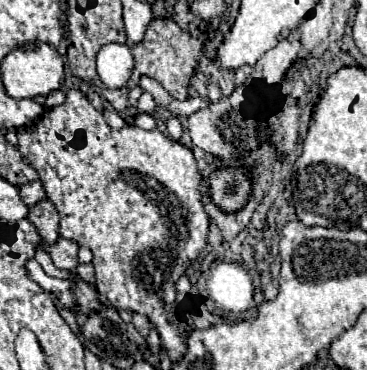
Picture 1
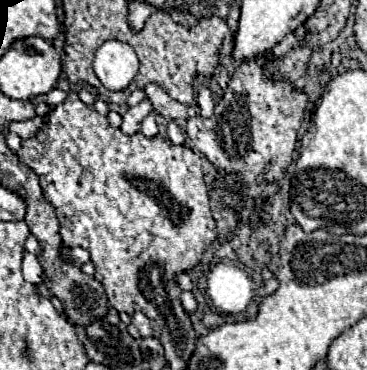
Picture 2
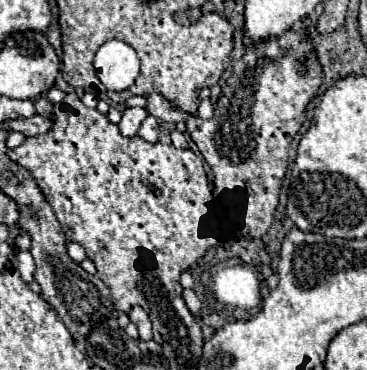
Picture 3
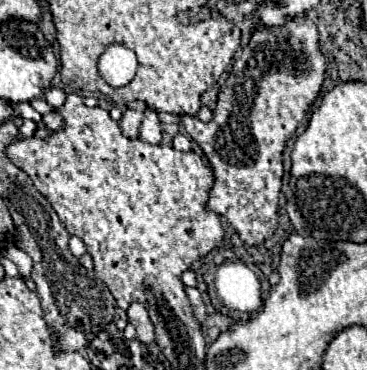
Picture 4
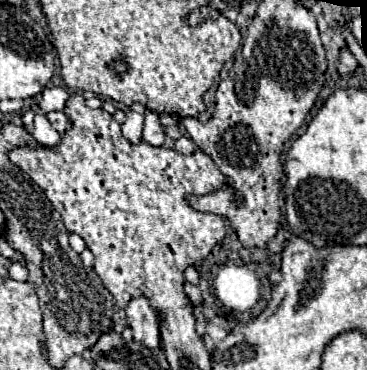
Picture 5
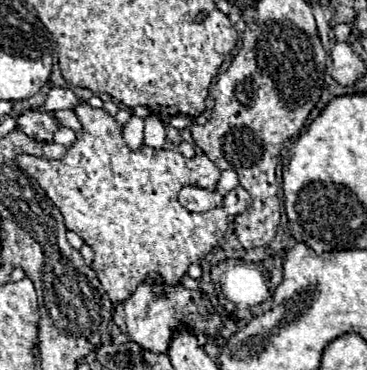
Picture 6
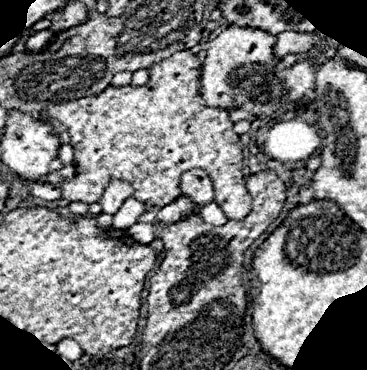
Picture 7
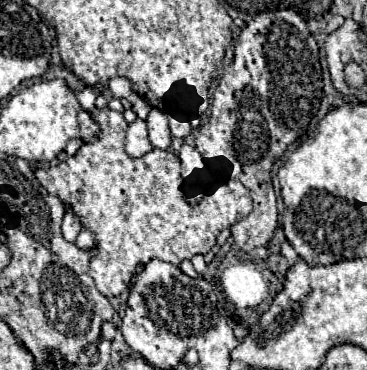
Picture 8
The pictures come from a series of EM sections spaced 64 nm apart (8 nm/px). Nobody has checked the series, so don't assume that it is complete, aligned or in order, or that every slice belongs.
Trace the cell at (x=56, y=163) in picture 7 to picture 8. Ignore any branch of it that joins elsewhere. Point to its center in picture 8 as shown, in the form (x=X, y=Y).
(x=36, y=125)

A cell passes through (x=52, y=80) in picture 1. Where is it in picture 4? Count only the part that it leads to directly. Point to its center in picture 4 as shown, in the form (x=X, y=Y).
(x=24, y=64)

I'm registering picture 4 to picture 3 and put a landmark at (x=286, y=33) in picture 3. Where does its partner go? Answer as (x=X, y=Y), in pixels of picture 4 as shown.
(x=286, y=33)

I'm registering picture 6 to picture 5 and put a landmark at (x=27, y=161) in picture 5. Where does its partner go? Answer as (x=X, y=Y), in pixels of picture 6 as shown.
(x=27, y=162)

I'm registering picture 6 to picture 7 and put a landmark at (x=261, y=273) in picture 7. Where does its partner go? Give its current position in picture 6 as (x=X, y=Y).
(x=299, y=160)

